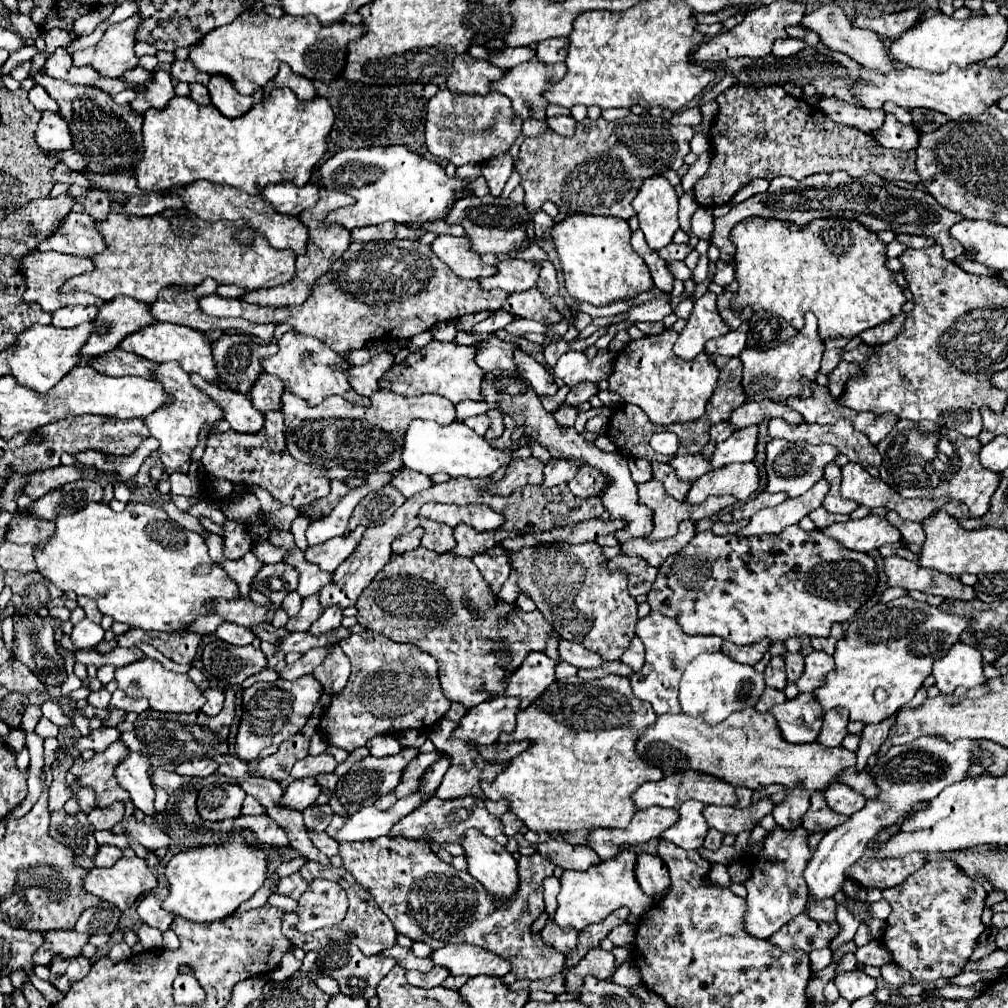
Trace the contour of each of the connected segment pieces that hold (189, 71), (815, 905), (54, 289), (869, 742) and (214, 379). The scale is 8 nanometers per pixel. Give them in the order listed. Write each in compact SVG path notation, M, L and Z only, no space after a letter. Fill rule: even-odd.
M175 60L173 62L173 66L171 66L171 74L177 78L177 80L181 80L181 82L187 82L187 84L191 84L191 82L201 82L201 84L209 84L209 74L205 74L205 72L199 72L195 66L193 66L193 62L191 60L183 60L183 62L179 62L179 60Z
M825 898L821 902L809 902L807 912L813 920L825 920L825 922L833 922L835 920L835 902L833 898Z
M33 252L23 258L23 276L27 280L25 290L25 302L37 302L45 312L55 312L63 306L97 306L101 308L105 302L101 298L93 298L91 294L61 294L59 288L73 276L81 274L83 270L95 270L95 264L91 258L77 258L69 254L57 254L57 252Z
M897 714L885 718L885 720L879 722L879 724L867 724L867 726L863 728L861 744L859 744L857 752L855 752L855 754L857 754L857 770L865 770L865 768L867 768L867 758L869 758L871 754L875 754L875 752L881 748L881 744L887 740L887 734L889 734L889 730L891 730L893 724L895 724L895 716L897 716Z
M157 322L145 330L139 330L137 334L131 334L129 338L125 338L121 342L121 350L125 352L133 352L141 358L153 360L153 362L171 362L175 360L183 370L187 372L197 372L203 378L207 378L211 384L219 386L219 374L213 362L213 348L211 348L213 340L205 338L205 334L201 330L193 330L187 326L177 326L177 324L167 324L167 322Z

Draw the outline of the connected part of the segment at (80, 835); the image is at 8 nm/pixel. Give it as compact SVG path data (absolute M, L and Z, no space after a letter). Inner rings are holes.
M63 810L63 812L51 814L49 834L57 842L61 842L63 846L71 848L79 856L93 858L97 854L97 850L99 850L99 844L97 844L95 836L93 836L95 828L89 824L85 812L67 814Z

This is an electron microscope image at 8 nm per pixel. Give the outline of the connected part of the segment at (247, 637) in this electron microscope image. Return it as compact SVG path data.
M223 622L223 624L217 628L215 636L217 636L219 640L223 640L223 642L233 644L233 646L245 646L245 644L251 644L253 638L255 638L253 632L251 632L249 628L239 626L239 624L233 624L233 622Z

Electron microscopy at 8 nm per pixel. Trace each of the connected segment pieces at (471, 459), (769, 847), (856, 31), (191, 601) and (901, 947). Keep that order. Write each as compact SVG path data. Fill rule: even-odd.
M413 420L403 446L403 462L405 468L421 472L421 474L437 474L445 472L451 478L487 478L493 476L501 466L509 466L515 460L513 450L509 448L493 448L487 444L483 436L477 436L463 422L453 422L449 426L439 426L433 420Z
M781 828L767 836L763 842L763 850L755 860L751 860L751 878L745 882L747 886L747 914L745 914L745 930L757 938L771 938L781 926L785 926L791 918L799 916L805 910L805 880L803 870L809 862L811 850L807 846L809 832L805 828L797 830L797 834L785 834Z
M825 4L821 8L817 8L815 12L807 14L801 22L805 28L817 32L821 36L821 42L825 46L829 46L831 50L837 50L837 52L843 52L847 56L851 56L855 62L871 68L871 70L877 70L881 74L889 74L895 70L895 62L893 58L889 58L889 52L883 44L883 40L879 40L879 36L871 30L861 30L861 28L853 28L851 26L851 20L847 22L847 14L843 12L843 8L835 6L835 4Z
M91 502L77 514L57 518L55 524L57 530L53 538L45 546L35 548L39 572L63 592L73 590L77 596L85 594L97 600L97 608L103 614L127 622L131 628L183 634L197 616L213 614L219 598L233 600L241 596L237 582L221 568L221 564L211 560L203 536L179 526L177 522L169 522L167 514L153 510L149 504L127 502L123 512L113 512L103 502Z
M933 860L901 886L885 888L883 900L891 904L891 914L887 918L883 944L891 950L893 962L911 972L915 982L935 982L957 976L985 930L981 924L985 898L985 888L965 878L951 860Z

